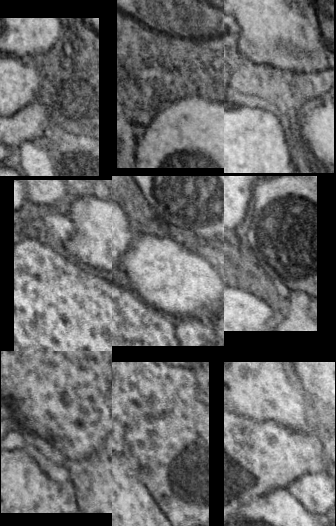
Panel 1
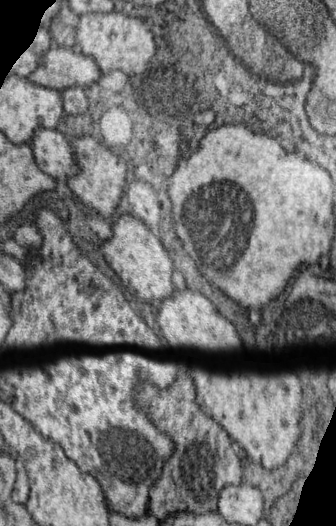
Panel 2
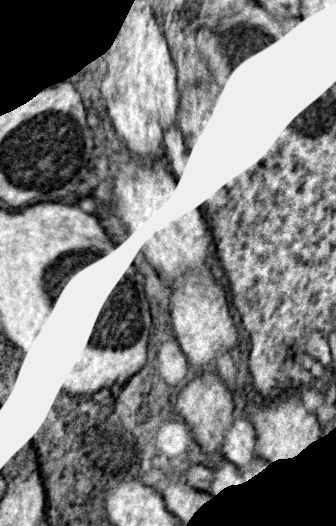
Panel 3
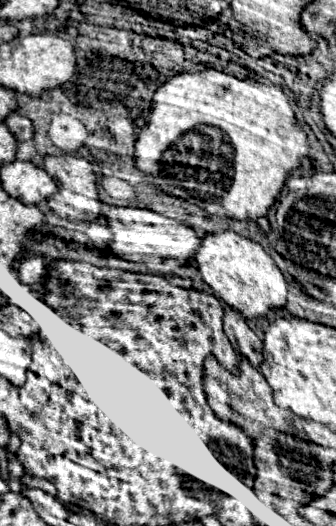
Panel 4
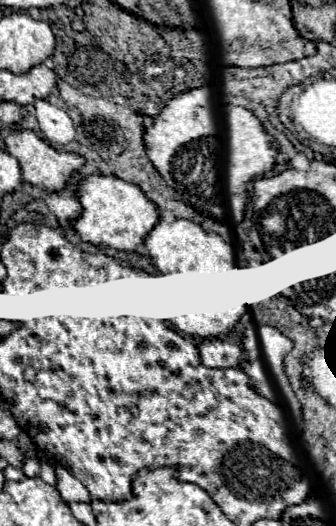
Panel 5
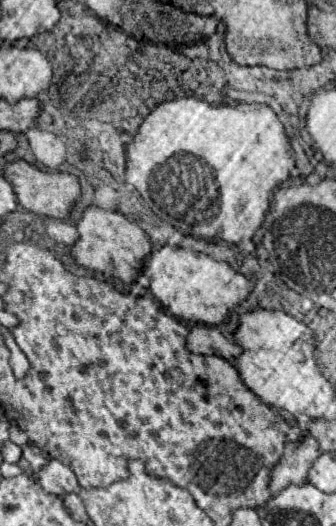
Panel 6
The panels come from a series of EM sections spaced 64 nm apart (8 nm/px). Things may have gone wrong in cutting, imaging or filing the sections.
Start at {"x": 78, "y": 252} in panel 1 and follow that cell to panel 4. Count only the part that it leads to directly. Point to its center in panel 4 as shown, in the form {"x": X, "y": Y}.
{"x": 142, "y": 239}

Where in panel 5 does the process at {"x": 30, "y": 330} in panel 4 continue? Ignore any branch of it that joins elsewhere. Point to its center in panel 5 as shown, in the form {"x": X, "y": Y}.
{"x": 4, "y": 327}

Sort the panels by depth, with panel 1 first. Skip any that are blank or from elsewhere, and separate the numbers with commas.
1, 5, 6, 3, 2, 4

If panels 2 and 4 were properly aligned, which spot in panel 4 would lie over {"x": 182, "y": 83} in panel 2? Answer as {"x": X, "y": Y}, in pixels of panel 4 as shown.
{"x": 112, "y": 66}

